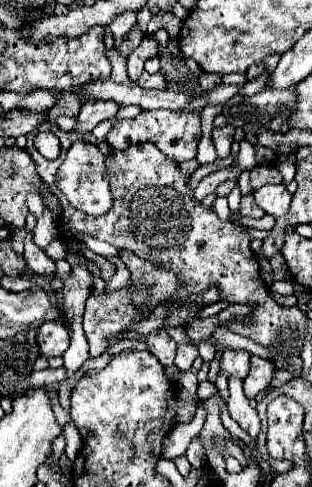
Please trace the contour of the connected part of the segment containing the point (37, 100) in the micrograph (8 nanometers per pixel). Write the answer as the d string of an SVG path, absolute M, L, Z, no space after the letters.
M34 90L34 92L26 94L26 98L20 102L20 108L46 110L46 108L52 108L54 104L56 104L56 100L48 94L48 90Z

